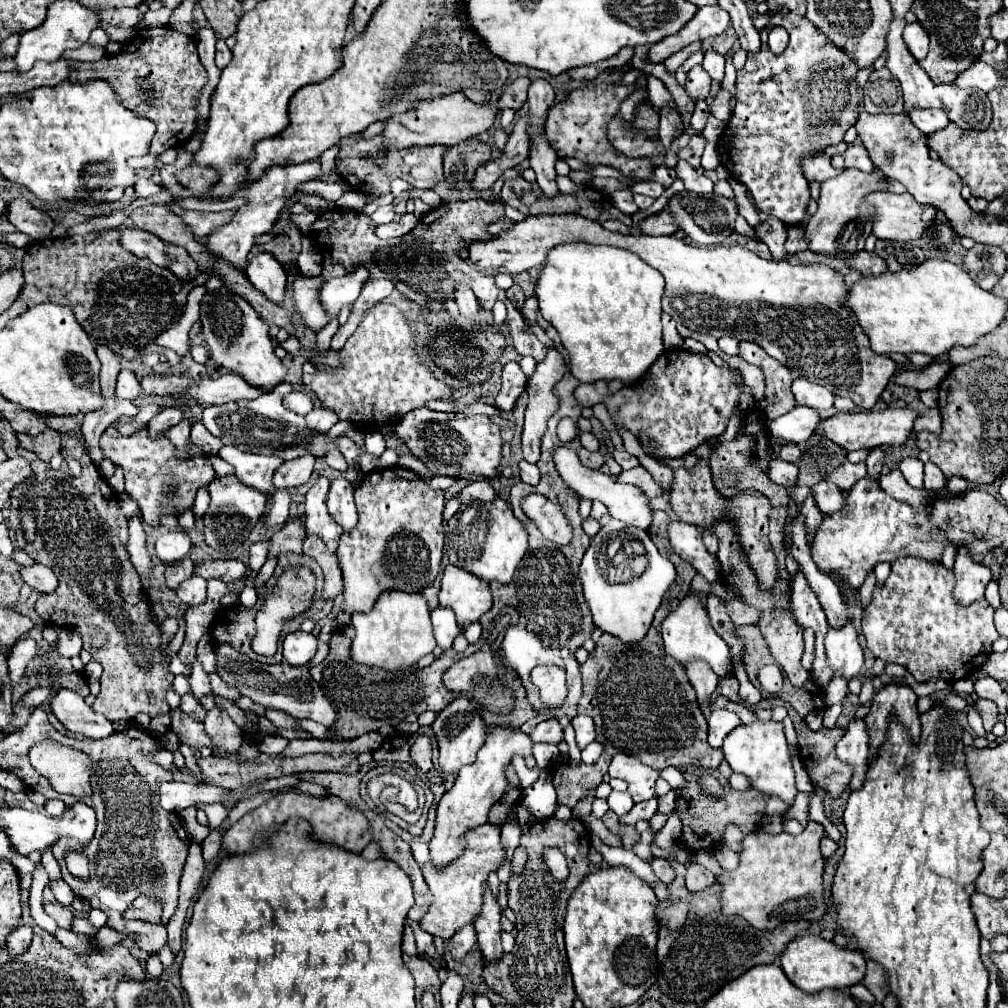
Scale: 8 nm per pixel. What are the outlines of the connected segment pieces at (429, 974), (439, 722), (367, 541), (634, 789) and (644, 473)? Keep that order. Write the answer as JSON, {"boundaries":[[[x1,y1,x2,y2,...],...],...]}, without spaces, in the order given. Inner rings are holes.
{"boundaries":[[[403,955,403,961,407,965,407,969,411,971,413,979,415,979,415,985,417,985,417,993,423,993,423,991,431,991,435,995,435,999,439,1001,439,977,437,977,437,969,423,957,419,955]],[[457,697,455,701,451,701,437,715,437,719,431,727,435,733,437,745,439,745,439,769,441,769,441,773,457,773,461,767,471,765,475,761,479,745,483,745,485,723,467,697]],[[389,467,367,473,355,489,359,523,351,533,343,533,337,559,343,573,341,613,367,613,383,591,399,589,421,593,429,587,441,569,443,557,443,491,435,491,415,473]],[[617,753,609,765,609,775,627,781,629,795,633,797,635,803,647,801,655,795,655,781,659,777,659,771,639,763,631,755]],[[637,467,637,469,629,469,629,471,621,471,621,475,617,477,619,483,631,483,635,487,639,487,647,499,655,499,659,497,663,491,661,487,653,481,653,477,649,475,649,471,645,467]]]}

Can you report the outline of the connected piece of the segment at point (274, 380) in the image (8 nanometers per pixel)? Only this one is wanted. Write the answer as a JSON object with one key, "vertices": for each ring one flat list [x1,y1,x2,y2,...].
{"vertices":[[225,287,213,293,205,293,201,301,201,327,209,355,219,367,237,373,249,385,255,385,265,393,273,391,279,383,285,381,287,371,273,351,267,323,261,321,261,317,243,297,231,293]]}

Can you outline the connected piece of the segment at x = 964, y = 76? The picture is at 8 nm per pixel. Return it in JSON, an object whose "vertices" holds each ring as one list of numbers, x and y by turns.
{"vertices":[[975,61,967,71,963,71,954,83,960,88,975,88,981,91,991,91,1003,85,1003,75,997,73,991,65,983,61]]}

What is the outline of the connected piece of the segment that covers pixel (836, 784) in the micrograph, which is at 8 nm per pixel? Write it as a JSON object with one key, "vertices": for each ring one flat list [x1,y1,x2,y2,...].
{"vertices":[[795,715,795,731,797,745,801,747,799,755,813,785,823,787,831,797,839,797,851,779,851,767,835,757,835,743,843,737,841,729,821,727,819,731,811,731,805,719]]}

